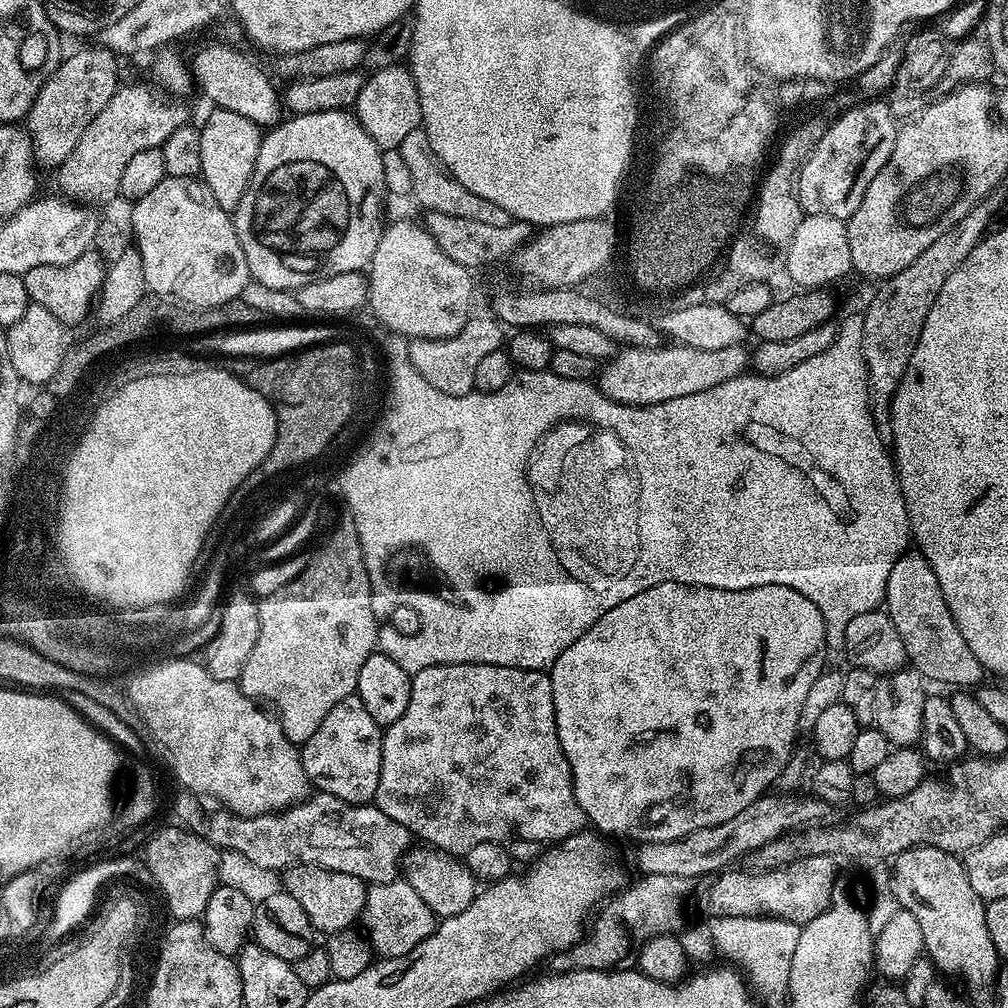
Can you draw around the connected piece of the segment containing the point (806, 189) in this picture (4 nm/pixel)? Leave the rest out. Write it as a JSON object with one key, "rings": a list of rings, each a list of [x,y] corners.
{"rings":[[[876,99],[860,102],[864,104],[842,113],[833,124],[831,121],[825,127],[822,138],[812,147],[794,181],[801,213],[809,216],[826,214],[830,218],[847,221],[854,210],[858,210],[858,202],[862,202],[866,186],[870,186],[870,182],[874,182],[874,174],[886,166],[898,131],[893,109],[889,105],[888,109]]]}

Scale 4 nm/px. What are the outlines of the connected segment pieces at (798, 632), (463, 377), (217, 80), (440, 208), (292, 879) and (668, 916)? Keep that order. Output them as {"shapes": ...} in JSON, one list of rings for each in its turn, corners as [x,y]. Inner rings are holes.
{"shapes":[[[[662,582],[661,584],[655,584],[650,590],[642,590],[642,594],[634,594],[634,598],[626,598],[626,602],[618,602],[618,606],[606,610],[606,614],[602,614],[602,618],[598,618],[598,622],[594,622],[594,626],[590,626],[590,630],[586,630],[586,634],[582,634],[582,638],[578,638],[578,642],[570,642],[570,646],[566,646],[566,650],[562,650],[562,654],[558,654],[558,658],[552,663],[550,669],[552,689],[554,690],[554,714],[556,715],[558,742],[566,754],[566,762],[572,771],[572,789],[576,795],[578,806],[585,814],[587,823],[597,833],[608,838],[625,836],[628,840],[636,840],[635,842],[646,840],[666,842],[667,840],[677,840],[686,834],[694,834],[694,830],[713,828],[722,822],[730,822],[730,818],[734,818],[734,814],[742,814],[742,810],[746,810],[746,806],[750,806],[758,797],[765,795],[771,789],[768,787],[771,784],[773,787],[779,781],[782,772],[786,770],[786,766],[794,754],[795,748],[792,747],[796,744],[796,734],[798,735],[801,731],[799,715],[802,706],[805,705],[806,694],[809,693],[814,680],[826,668],[826,665],[824,665],[824,652],[826,653],[826,645],[824,643],[822,610],[818,610],[818,606],[814,606],[814,602],[810,602],[810,598],[798,594],[798,590],[790,590],[790,586],[754,586],[750,590],[718,590],[717,588],[694,586],[693,584]]],[[[473,315],[462,326],[462,330],[458,330],[458,334],[445,340],[408,340],[408,357],[414,370],[442,394],[465,396],[467,392],[473,391],[476,386],[474,370],[478,370],[478,365],[482,363],[482,358],[486,358],[486,354],[501,351],[506,340],[506,332],[500,321],[488,316]]],[[[204,44],[192,56],[190,71],[197,89],[204,91],[209,105],[234,110],[242,118],[261,126],[275,126],[282,119],[282,96],[268,76],[247,56],[226,44]],[[281,112],[281,113],[280,113]]],[[[423,127],[410,130],[406,138],[402,138],[399,151],[407,169],[410,170],[410,179],[413,183],[411,195],[428,212],[450,214],[454,218],[474,218],[474,222],[487,222],[489,226],[506,226],[512,223],[513,218],[502,206],[494,206],[486,198],[478,198],[478,194],[470,194],[466,186],[462,186],[444,169],[443,164],[431,148],[428,147],[428,136]]],[[[297,864],[283,873],[283,887],[306,910],[306,918],[310,918],[313,929],[317,933],[331,934],[346,932],[353,927],[352,924],[364,915],[364,903],[369,885],[354,878],[350,874],[342,874],[334,870],[326,870],[309,864]]],[[[662,874],[659,878],[641,875],[636,879],[640,880],[634,881],[632,885],[629,883],[623,890],[599,905],[595,913],[596,921],[594,916],[590,927],[576,945],[551,957],[553,973],[572,972],[575,968],[603,972],[631,969],[634,964],[634,946],[644,944],[655,936],[679,933],[680,929],[685,927],[684,903],[687,900],[689,903],[693,895],[692,880],[674,874]]]]}

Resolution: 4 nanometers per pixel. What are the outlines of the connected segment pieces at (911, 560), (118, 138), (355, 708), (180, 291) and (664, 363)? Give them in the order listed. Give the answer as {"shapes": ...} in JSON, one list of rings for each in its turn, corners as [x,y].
{"shapes":[[[[918,550],[905,551],[890,570],[884,608],[901,635],[909,665],[923,679],[948,682],[952,688],[974,688],[983,683],[986,669],[958,630],[934,570]]],[[[144,84],[117,87],[116,93],[98,110],[92,121],[82,130],[78,146],[62,161],[55,173],[56,184],[69,201],[85,206],[101,206],[107,200],[117,199],[122,170],[138,150],[161,148],[183,124],[189,123],[185,101],[173,98],[159,87],[147,88]]],[[[353,694],[342,698],[322,726],[300,748],[300,761],[308,775],[308,783],[316,792],[334,794],[347,804],[372,804],[376,798],[380,771],[382,770],[382,746],[384,732],[381,725],[370,718],[360,697]]],[[[165,176],[162,182],[158,182],[158,186],[154,186],[154,190],[150,190],[150,194],[135,201],[131,208],[132,232],[136,235],[134,243],[141,252],[145,282],[152,292],[154,290],[160,298],[171,298],[190,308],[222,306],[245,295],[244,287],[250,284],[250,277],[246,254],[242,254],[242,242],[238,242],[233,217],[222,210],[218,202],[214,202],[214,194],[210,194],[203,179],[194,176]]],[[[673,343],[672,348],[629,348],[617,351],[611,359],[599,369],[598,387],[606,398],[619,404],[646,406],[670,402],[670,398],[686,398],[686,394],[698,394],[698,390],[710,390],[722,382],[730,382],[736,376],[743,376],[750,368],[750,352],[747,347],[735,344],[726,346],[726,350],[698,350],[694,346]]]]}

